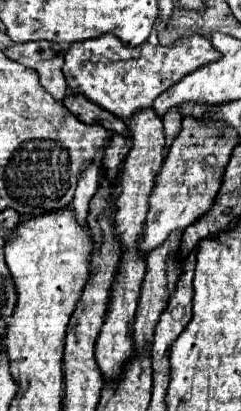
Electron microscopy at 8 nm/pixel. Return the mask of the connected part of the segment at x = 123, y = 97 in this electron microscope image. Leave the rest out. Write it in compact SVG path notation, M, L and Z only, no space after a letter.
M190 33L190 37L184 37L178 41L178 45L172 47L152 47L150 43L140 47L126 47L114 35L100 35L70 45L62 71L74 95L82 93L116 117L128 119L134 113L148 109L154 99L174 83L216 59L220 59L220 53L212 47L210 39L198 37L196 33Z

